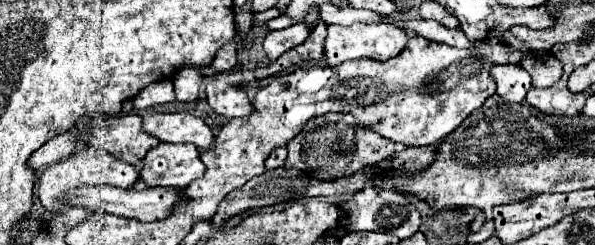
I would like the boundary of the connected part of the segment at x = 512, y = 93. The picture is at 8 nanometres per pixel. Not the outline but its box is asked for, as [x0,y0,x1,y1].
[492,64,530,102]

